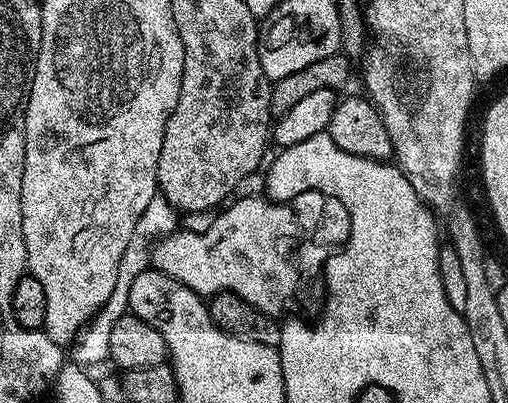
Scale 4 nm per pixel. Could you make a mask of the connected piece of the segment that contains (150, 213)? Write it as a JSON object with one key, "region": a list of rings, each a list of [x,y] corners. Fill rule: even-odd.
{"region":[[[161,194],[154,196],[152,202],[148,202],[144,214],[140,214],[140,218],[136,222],[132,242],[128,242],[128,250],[124,250],[124,258],[120,262],[118,281],[116,282],[116,290],[112,290],[112,298],[108,298],[108,302],[95,314],[93,320],[78,333],[78,338],[72,345],[72,351],[74,351],[73,363],[81,366],[91,366],[90,364],[98,364],[102,359],[105,361],[109,357],[112,326],[121,316],[127,315],[132,282],[140,273],[147,271],[151,267],[150,249],[152,239],[150,240],[150,236],[161,238],[171,235],[179,227],[178,219],[180,219],[179,213]]]}

